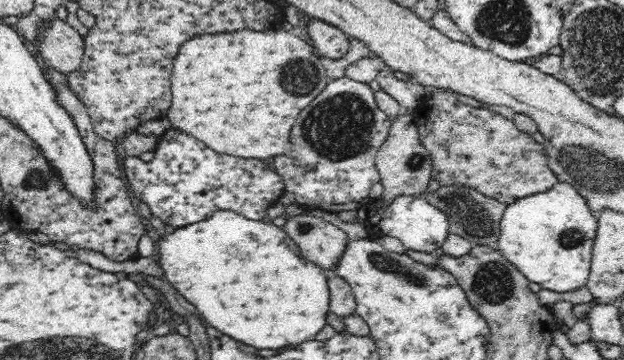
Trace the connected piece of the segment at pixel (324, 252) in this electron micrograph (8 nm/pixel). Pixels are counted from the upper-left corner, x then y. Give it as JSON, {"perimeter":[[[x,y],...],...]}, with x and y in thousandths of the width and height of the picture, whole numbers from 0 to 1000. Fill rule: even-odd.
{"perimeter":[[[498,594],[462,603],[452,636],[476,675],[481,700],[495,725],[514,739],[527,761],[559,669],[546,636]]]}

